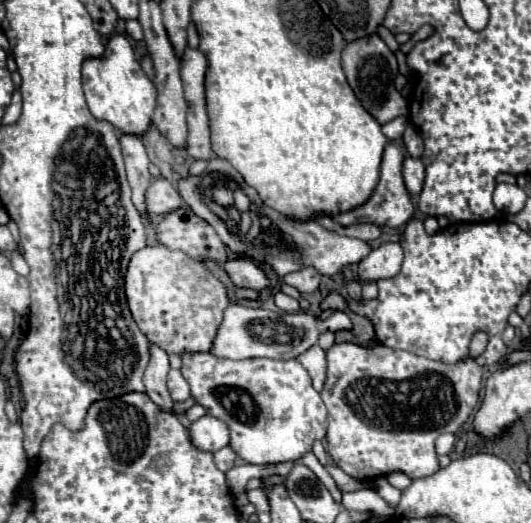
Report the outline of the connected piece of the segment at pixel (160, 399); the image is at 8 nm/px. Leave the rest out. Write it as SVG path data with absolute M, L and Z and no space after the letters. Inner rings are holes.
M150 344L150 362L144 372L144 386L146 386L146 394L150 396L150 400L162 406L162 410L172 410L174 406L174 400L170 398L168 388L166 388L168 372L170 372L168 354L160 346Z

